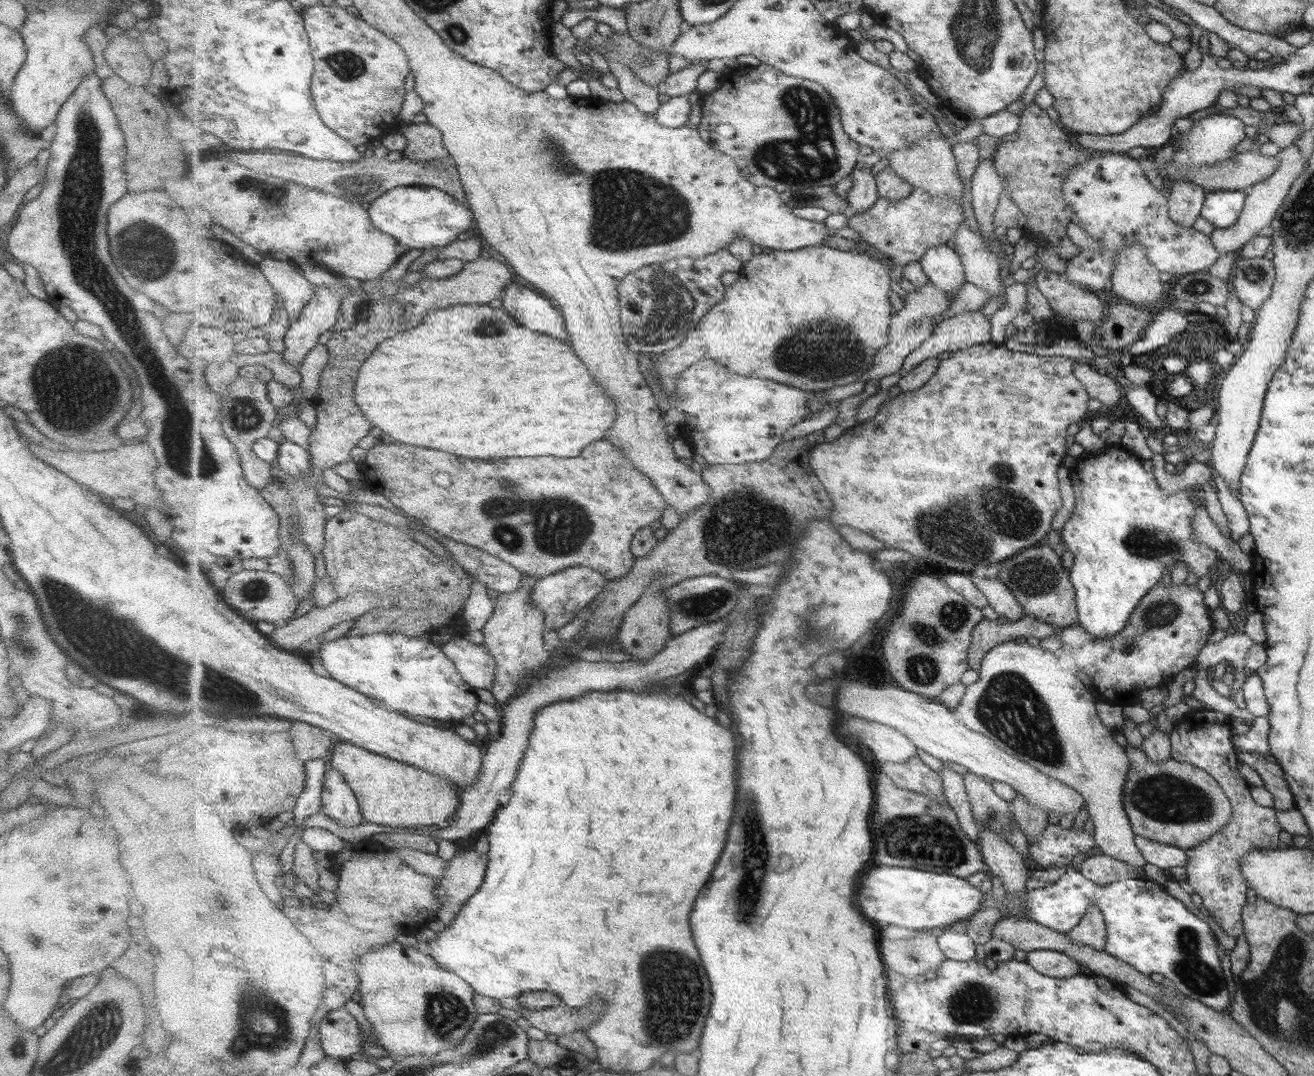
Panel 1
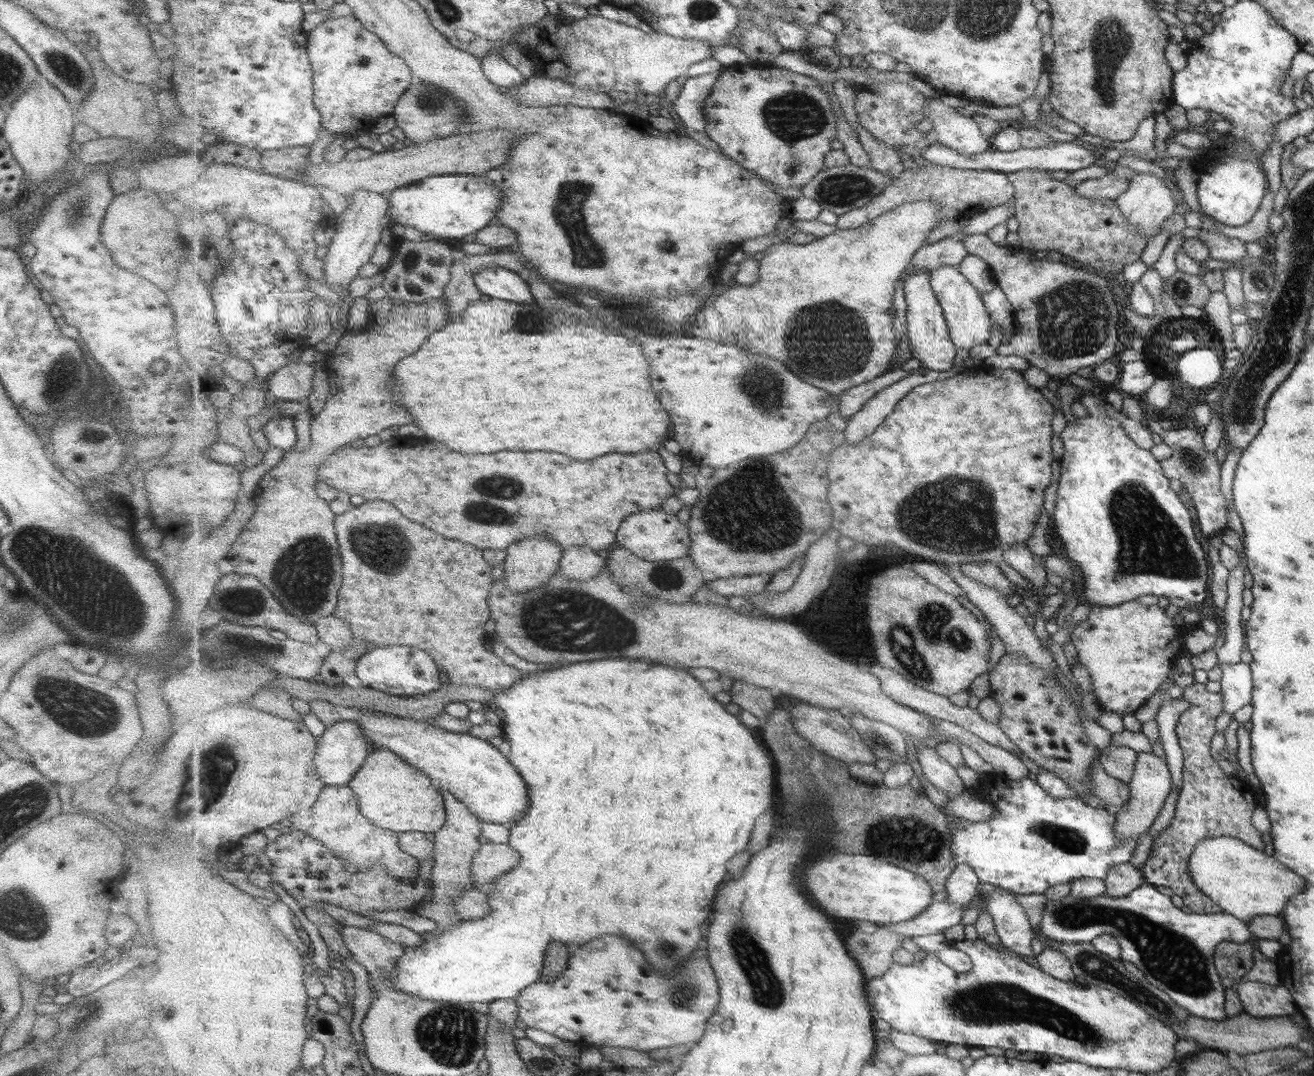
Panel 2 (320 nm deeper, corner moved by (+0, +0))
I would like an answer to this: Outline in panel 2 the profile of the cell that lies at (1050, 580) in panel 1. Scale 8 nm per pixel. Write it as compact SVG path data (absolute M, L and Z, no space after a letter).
M1015 543L1003 549L1003 562L1007 562L1013 570L1022 577L1028 578L1033 588L1045 586L1045 569L1041 564L1035 564L1033 555L1023 543Z

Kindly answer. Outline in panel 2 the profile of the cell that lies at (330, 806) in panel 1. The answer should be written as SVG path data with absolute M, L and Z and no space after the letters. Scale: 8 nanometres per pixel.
M339 721L325 728L317 738L318 749L315 755L315 764L322 781L327 785L348 785L354 776L361 770L364 762L374 749L366 732L355 721Z

